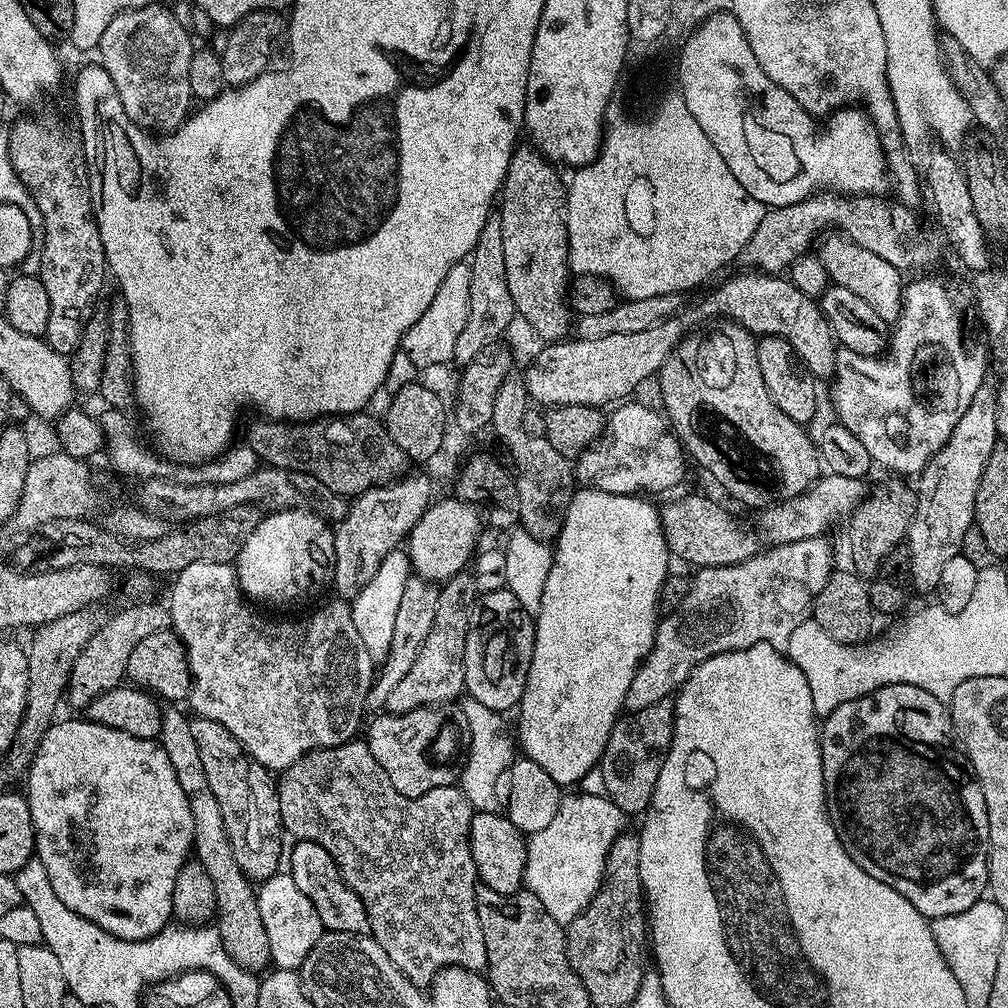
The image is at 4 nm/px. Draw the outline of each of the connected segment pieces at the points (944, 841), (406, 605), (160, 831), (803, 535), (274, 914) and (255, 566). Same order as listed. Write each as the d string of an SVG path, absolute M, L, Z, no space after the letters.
M891 684L890 686L882 686L878 690L874 690L870 694L866 694L857 700L842 702L842 706L838 706L838 710L834 710L829 716L823 717L822 727L820 728L820 753L822 754L824 800L828 804L828 818L832 821L834 830L838 834L838 838L844 843L844 848L850 854L850 858L854 862L858 862L858 866L862 866L862 870L866 870L866 874L870 874L870 878L878 878L878 882L886 882L886 886L898 890L898 894L902 894L902 898L906 898L921 914L929 918L941 918L946 915L961 914L982 899L988 887L988 815L986 814L986 802L982 798L980 784L977 782L976 777L972 775L971 771L969 771L970 765L958 747L958 740L954 735L954 729L952 727L952 717L949 709L946 707L945 701L934 698L934 694L930 694L918 686Z
M419 578L409 579L402 590L402 603L398 605L398 615L394 618L394 634L388 652L375 673L372 688L368 691L369 709L383 709L386 698L390 698L390 690L394 690L394 686L398 686L398 682L406 678L410 666L414 666L414 658L418 658L418 650L426 642L426 634L430 634L430 626L434 626L434 610L438 606L439 593L440 588L435 583Z
M87 718L62 720L53 722L46 730L26 773L26 781L28 780L26 795L30 806L32 829L36 832L35 859L40 860L42 866L46 866L46 878L50 878L50 886L54 886L54 894L58 894L58 898L62 898L62 902L66 902L66 906L74 910L74 914L78 914L83 920L94 922L94 926L122 940L144 940L159 936L161 930L169 927L173 919L174 884L178 879L178 872L193 855L196 842L194 814L190 812L190 802L178 782L178 774L174 766L170 766L170 758L166 758L166 750L156 740L134 738L134 734L126 734L122 730L96 724Z
M831 474L821 475L797 499L781 504L773 503L763 509L758 516L758 528L765 541L773 540L773 545L799 545L801 540L825 535L831 524L847 521L864 497L868 495L869 485L858 478L842 478Z
M284 870L259 885L256 901L258 914L262 914L266 938L270 942L271 963L276 968L303 968L304 959L312 953L326 931L324 923L318 918L318 910L314 910L314 902L310 902L310 898L298 890L292 875Z
M288 509L267 513L244 539L234 563L240 588L252 600L290 602L332 578L335 531L329 521L315 512Z

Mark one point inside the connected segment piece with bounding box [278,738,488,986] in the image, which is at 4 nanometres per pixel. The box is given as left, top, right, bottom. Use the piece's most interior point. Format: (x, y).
(408, 858)

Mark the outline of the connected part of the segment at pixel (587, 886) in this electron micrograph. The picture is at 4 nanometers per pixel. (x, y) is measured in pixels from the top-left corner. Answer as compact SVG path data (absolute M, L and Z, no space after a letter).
M581 790L576 796L565 795L560 801L558 814L554 814L554 822L546 826L546 830L538 830L527 837L528 853L526 854L526 870L524 882L527 891L532 892L546 906L546 914L554 918L562 926L566 926L596 896L596 891L604 883L604 867L610 846L621 832L625 831L626 813L605 796L591 796Z

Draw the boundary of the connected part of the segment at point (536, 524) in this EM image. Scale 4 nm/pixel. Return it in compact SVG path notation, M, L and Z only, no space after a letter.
M509 374L494 398L490 428L504 439L504 444L516 463L514 476L518 494L518 513L520 512L519 527L534 534L534 538L552 542L560 534L560 527L564 524L564 515L568 513L577 482L569 457L554 450L554 446L550 446L545 436L527 433L524 421L529 407L530 397L523 375Z

